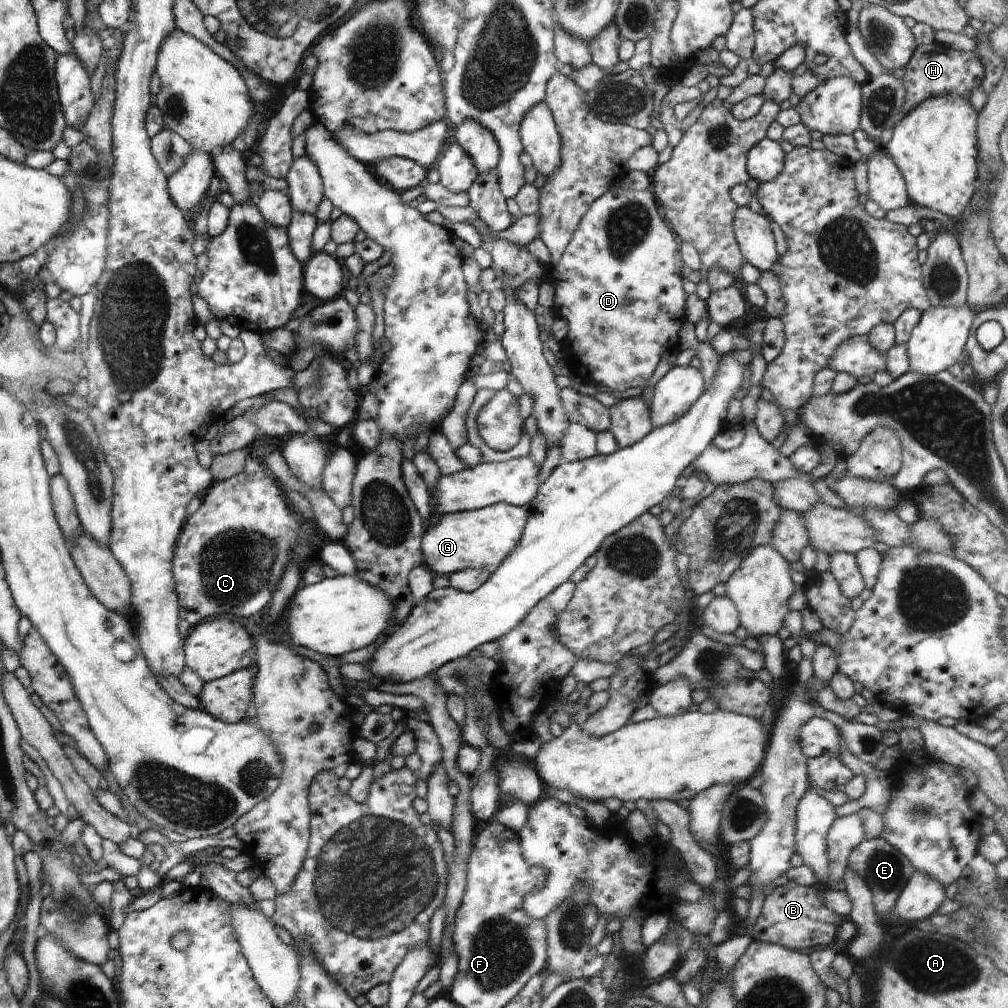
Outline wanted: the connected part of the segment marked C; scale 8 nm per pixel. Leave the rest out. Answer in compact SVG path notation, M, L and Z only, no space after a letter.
M269 470L254 474L244 472L222 481L214 481L202 496L198 510L185 519L174 548L173 575L180 608L194 610L204 618L210 616L246 617L269 606L272 592L284 574L286 564L292 558L302 558L304 563L311 559L308 538L321 535L315 520L304 518L282 497L282 488L275 482Z

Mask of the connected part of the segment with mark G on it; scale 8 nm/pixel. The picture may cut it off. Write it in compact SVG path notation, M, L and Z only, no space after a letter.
M506 502L496 503L474 511L443 514L438 521L427 526L421 542L424 565L434 575L448 577L455 572L466 569L487 570L493 573L502 561L516 548L522 538L528 518L528 507L512 506Z

